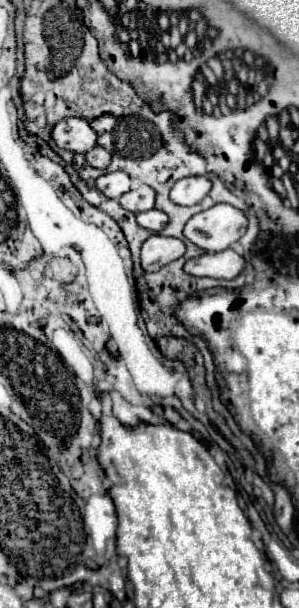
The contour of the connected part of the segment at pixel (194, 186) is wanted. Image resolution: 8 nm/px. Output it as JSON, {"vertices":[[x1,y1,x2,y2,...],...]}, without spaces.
{"vertices":[[188,176,178,180,170,190,170,200,182,206,198,204,210,192,210,180,206,176]]}

